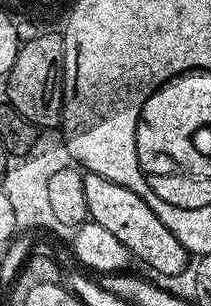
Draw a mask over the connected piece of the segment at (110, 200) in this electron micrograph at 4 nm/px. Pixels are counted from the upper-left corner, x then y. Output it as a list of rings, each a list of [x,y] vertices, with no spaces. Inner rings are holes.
[[[89,172],[84,173],[84,186],[89,218],[106,227],[106,231],[111,231],[135,260],[137,257],[145,261],[154,272],[164,277],[176,277],[187,267],[190,260],[188,249],[174,239],[174,231],[170,231],[170,227],[166,227],[166,223],[162,223],[162,219],[158,219],[158,215],[154,215],[138,195],[134,195],[134,191]]]

